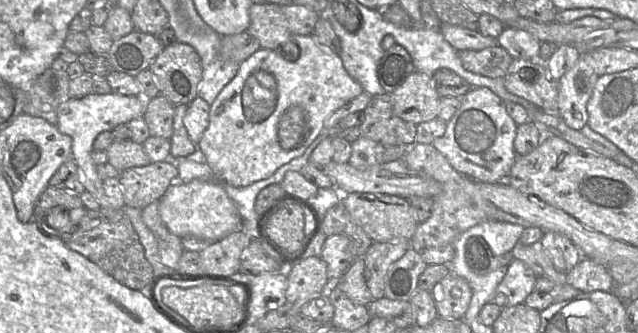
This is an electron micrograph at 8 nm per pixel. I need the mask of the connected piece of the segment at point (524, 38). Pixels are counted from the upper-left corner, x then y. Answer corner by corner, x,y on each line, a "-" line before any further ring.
505,27
497,42
513,59
537,59
541,45
529,32
513,27

